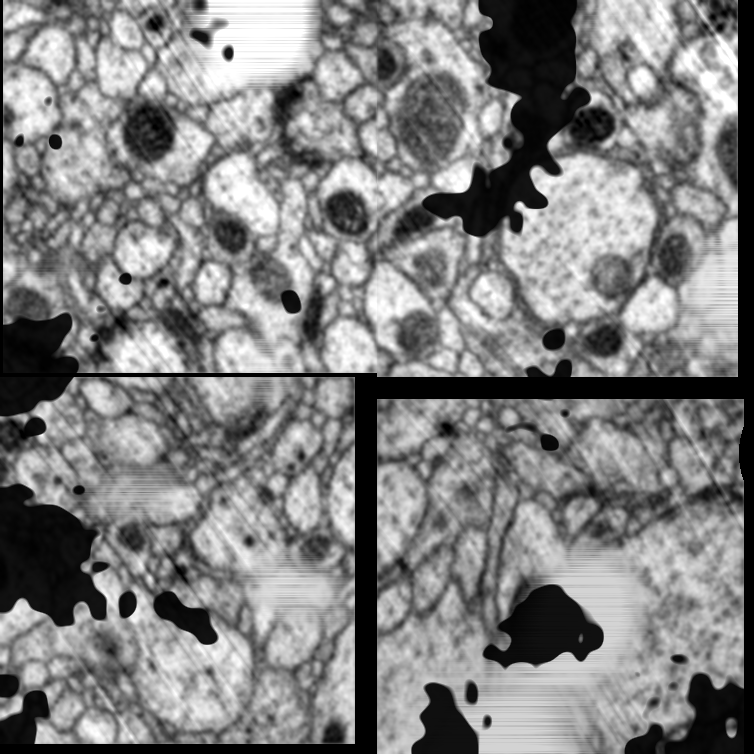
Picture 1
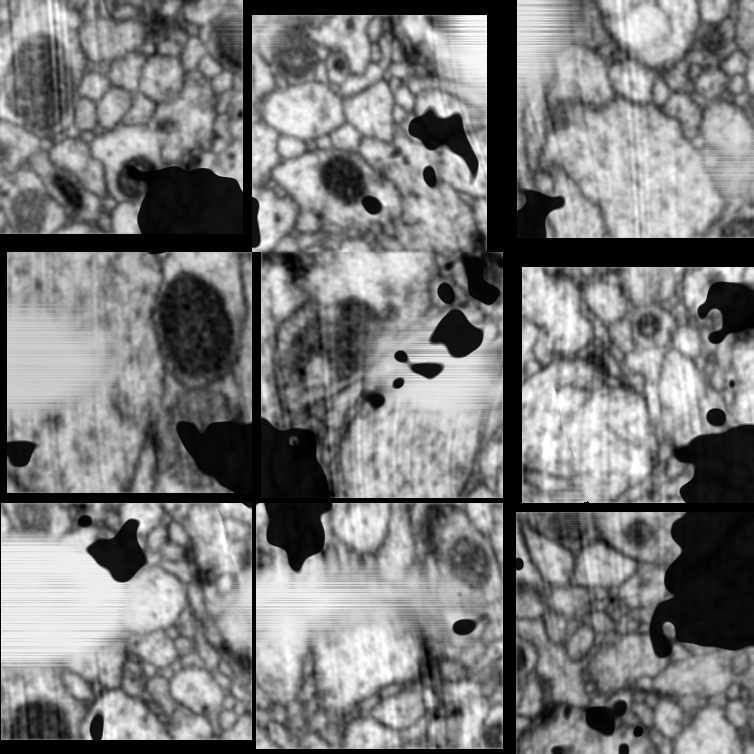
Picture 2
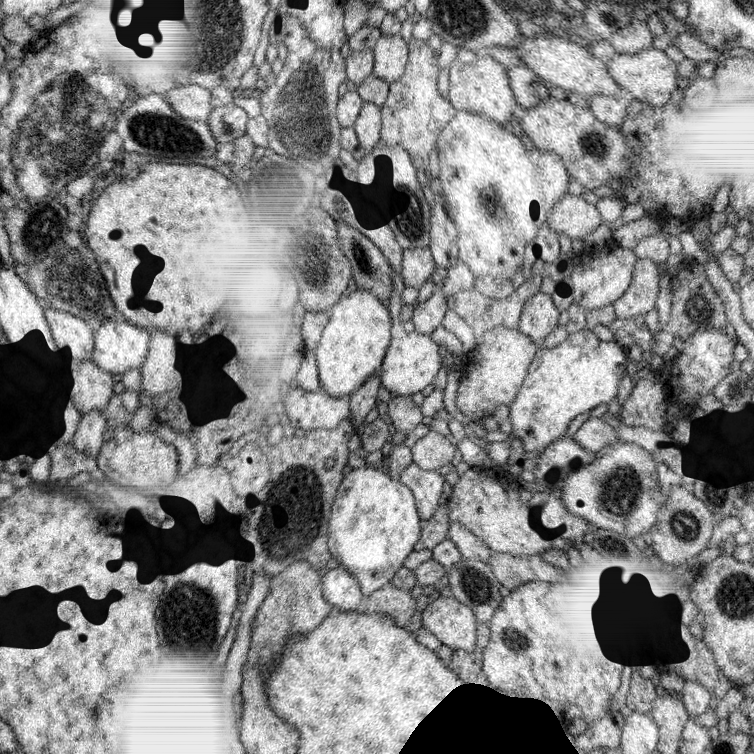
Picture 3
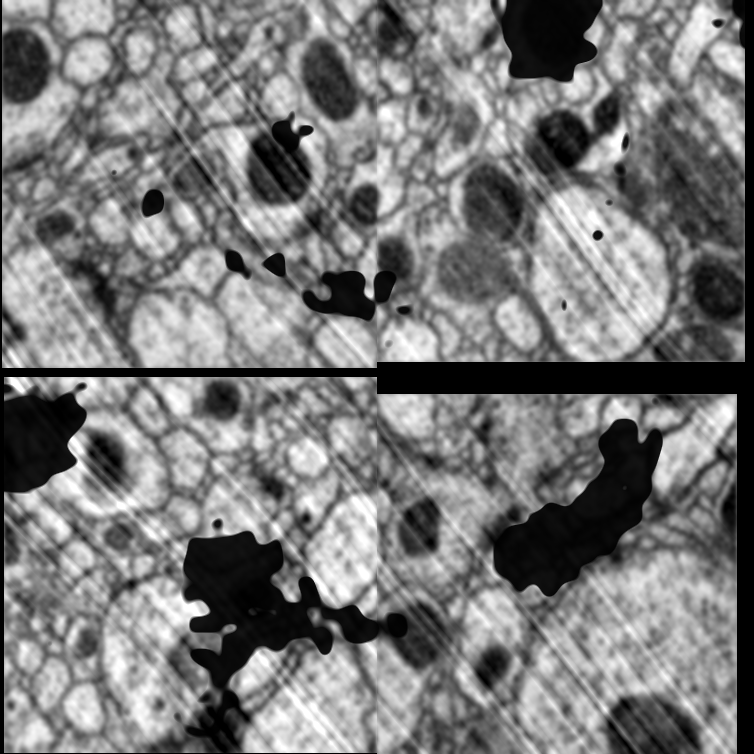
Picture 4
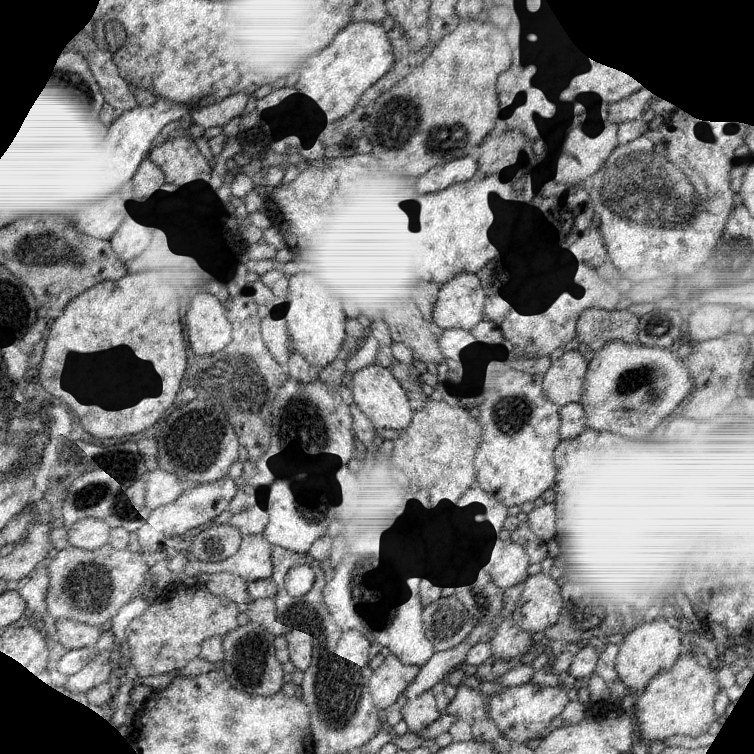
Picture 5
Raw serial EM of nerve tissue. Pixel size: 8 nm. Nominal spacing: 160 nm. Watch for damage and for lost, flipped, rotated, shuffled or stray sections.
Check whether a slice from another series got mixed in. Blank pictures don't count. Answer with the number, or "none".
none

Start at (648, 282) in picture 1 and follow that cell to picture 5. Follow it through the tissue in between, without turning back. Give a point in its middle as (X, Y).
(132, 237)

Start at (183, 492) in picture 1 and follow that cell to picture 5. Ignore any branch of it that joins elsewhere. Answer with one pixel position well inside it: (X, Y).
(597, 327)

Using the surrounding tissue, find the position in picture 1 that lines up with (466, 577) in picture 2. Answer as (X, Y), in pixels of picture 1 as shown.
(42, 312)

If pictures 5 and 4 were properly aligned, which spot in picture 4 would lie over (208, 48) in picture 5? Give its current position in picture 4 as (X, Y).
(627, 633)

